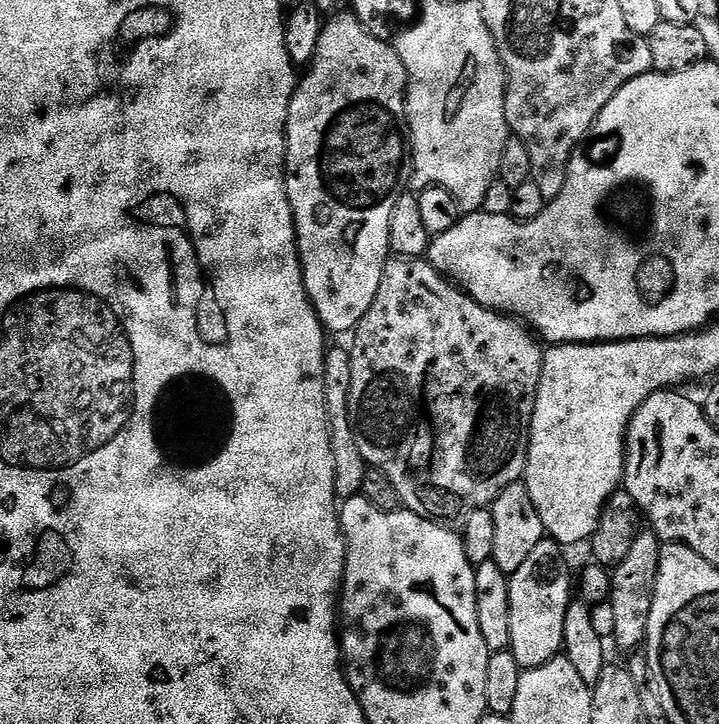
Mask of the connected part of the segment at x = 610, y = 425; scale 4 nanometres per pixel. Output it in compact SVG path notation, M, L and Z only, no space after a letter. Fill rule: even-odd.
M687 335L666 336L650 340L617 340L615 342L601 342L599 344L557 344L549 347L544 354L542 366L542 378L536 395L536 409L532 415L532 430L528 434L528 465L524 467L522 483L530 490L530 498L538 510L538 514L544 523L545 533L561 546L568 544L580 544L591 541L592 536L600 527L600 518L604 514L604 507L608 505L608 499L618 491L624 479L624 445L628 434L628 423L632 421L632 415L646 402L646 398L653 396L655 392L675 389L684 386L692 376L696 368L696 356L692 353L692 344Z

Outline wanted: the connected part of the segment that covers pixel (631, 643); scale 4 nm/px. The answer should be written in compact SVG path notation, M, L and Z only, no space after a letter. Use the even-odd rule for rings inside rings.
M651 530L641 531L636 537L634 546L622 558L622 562L615 565L612 572L612 632L616 635L616 644L620 648L636 648L645 643L648 635L648 619L650 618L650 606L654 598L654 586L658 578L658 566L660 565L660 549L662 541Z

